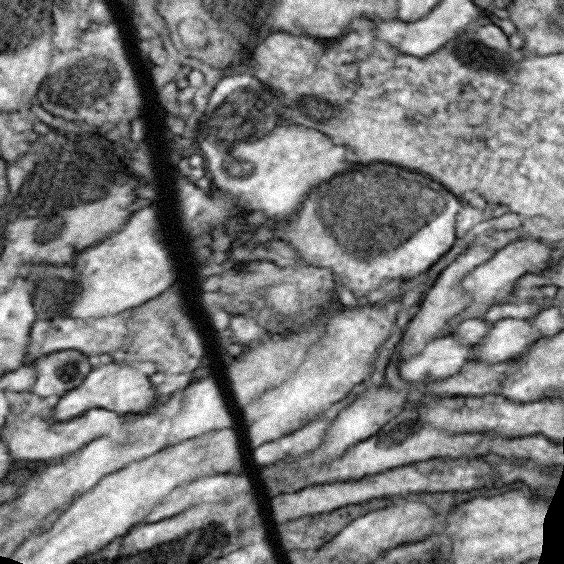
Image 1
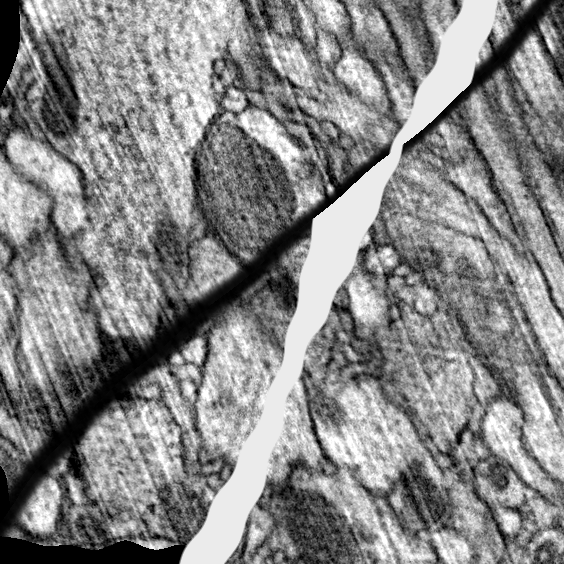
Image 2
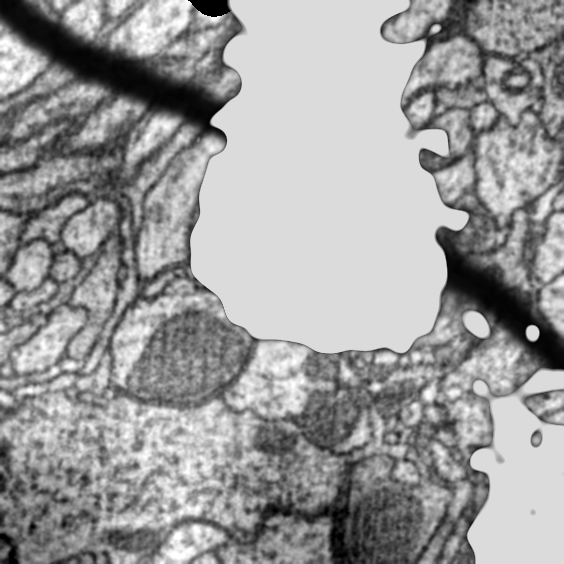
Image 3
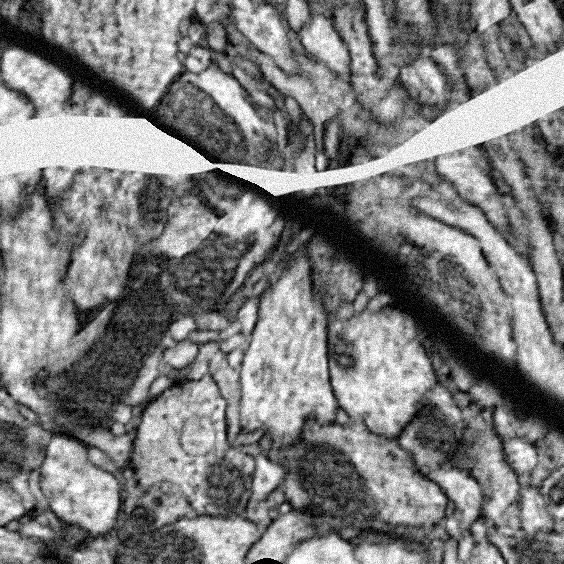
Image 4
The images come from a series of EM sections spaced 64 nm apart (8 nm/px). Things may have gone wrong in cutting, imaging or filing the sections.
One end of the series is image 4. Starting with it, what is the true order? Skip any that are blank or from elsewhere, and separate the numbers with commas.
4, 2, 1, 3

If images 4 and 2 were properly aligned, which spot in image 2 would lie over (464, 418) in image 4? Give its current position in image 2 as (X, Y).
(447, 479)

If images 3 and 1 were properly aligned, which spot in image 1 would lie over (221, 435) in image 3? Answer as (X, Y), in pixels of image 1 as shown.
(366, 127)

